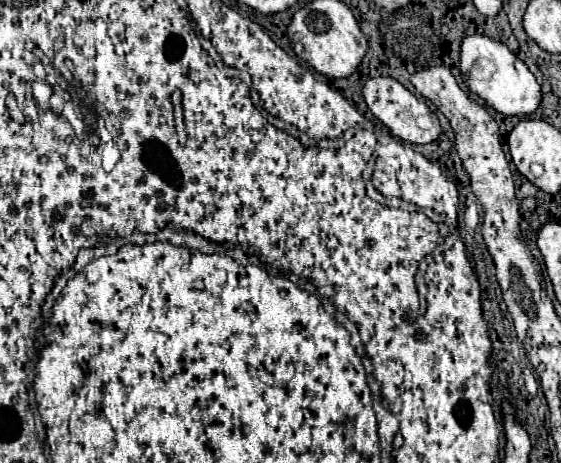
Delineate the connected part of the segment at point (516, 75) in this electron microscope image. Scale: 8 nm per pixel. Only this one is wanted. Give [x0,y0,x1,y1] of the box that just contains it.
[460,34,542,116]

